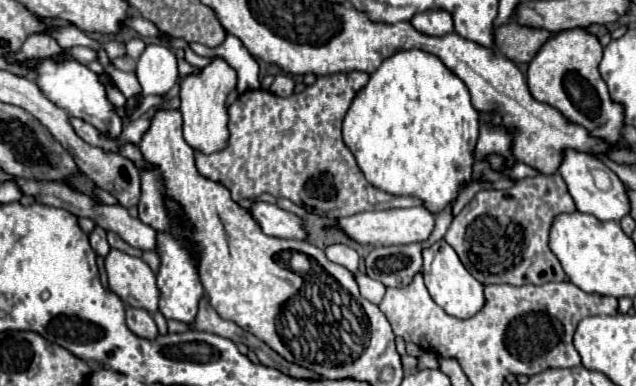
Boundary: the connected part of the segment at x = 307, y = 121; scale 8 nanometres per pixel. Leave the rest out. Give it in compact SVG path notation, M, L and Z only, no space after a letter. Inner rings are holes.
M338 72L328 76L318 76L312 86L306 86L304 92L292 94L288 98L280 98L268 90L248 90L236 98L236 102L228 108L228 130L230 138L226 142L226 150L218 150L218 154L202 154L194 152L198 172L212 182L218 182L230 190L234 202L242 198L252 198L256 194L268 192L276 198L288 198L294 204L300 204L304 210L318 214L322 218L342 218L352 216L366 210L388 210L388 208L410 208L420 204L416 198L408 196L392 196L374 186L370 186L360 172L352 152L346 148L342 140L342 120L346 110L350 108L354 96L368 82L366 72Z

